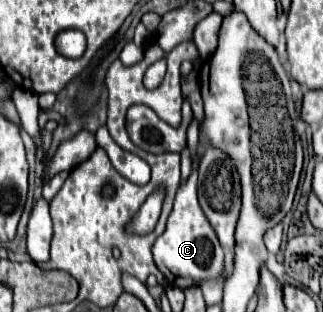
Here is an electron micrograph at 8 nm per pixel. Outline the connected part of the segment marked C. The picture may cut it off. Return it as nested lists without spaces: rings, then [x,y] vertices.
[[[189,143],[188,148],[190,149],[193,158],[191,177],[189,177],[185,183],[181,183],[181,185],[179,185],[179,189],[177,189],[177,193],[175,193],[173,209],[171,209],[171,213],[169,213],[169,219],[167,219],[167,229],[165,229],[165,233],[163,233],[161,237],[157,237],[157,241],[155,241],[155,245],[153,245],[153,257],[155,257],[155,265],[157,265],[157,267],[159,267],[159,271],[165,275],[165,279],[169,281],[169,285],[175,285],[175,287],[179,287],[179,289],[189,289],[189,287],[193,287],[193,285],[199,285],[199,283],[203,283],[205,279],[211,279],[211,277],[217,277],[217,275],[221,275],[221,273],[223,273],[223,249],[221,249],[221,245],[219,245],[219,241],[217,241],[217,235],[213,233],[213,229],[211,229],[209,221],[205,219],[205,215],[203,215],[203,211],[201,211],[201,207],[199,207],[197,196],[199,157],[197,156],[197,149],[191,149],[191,147],[189,147]]]

